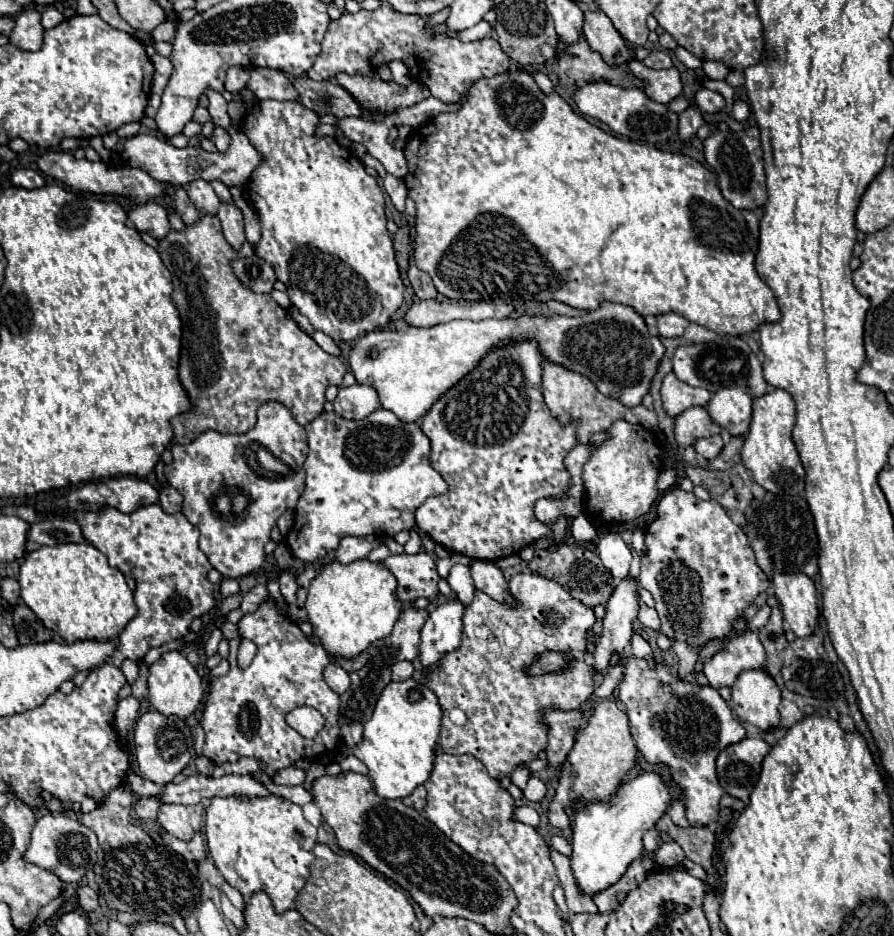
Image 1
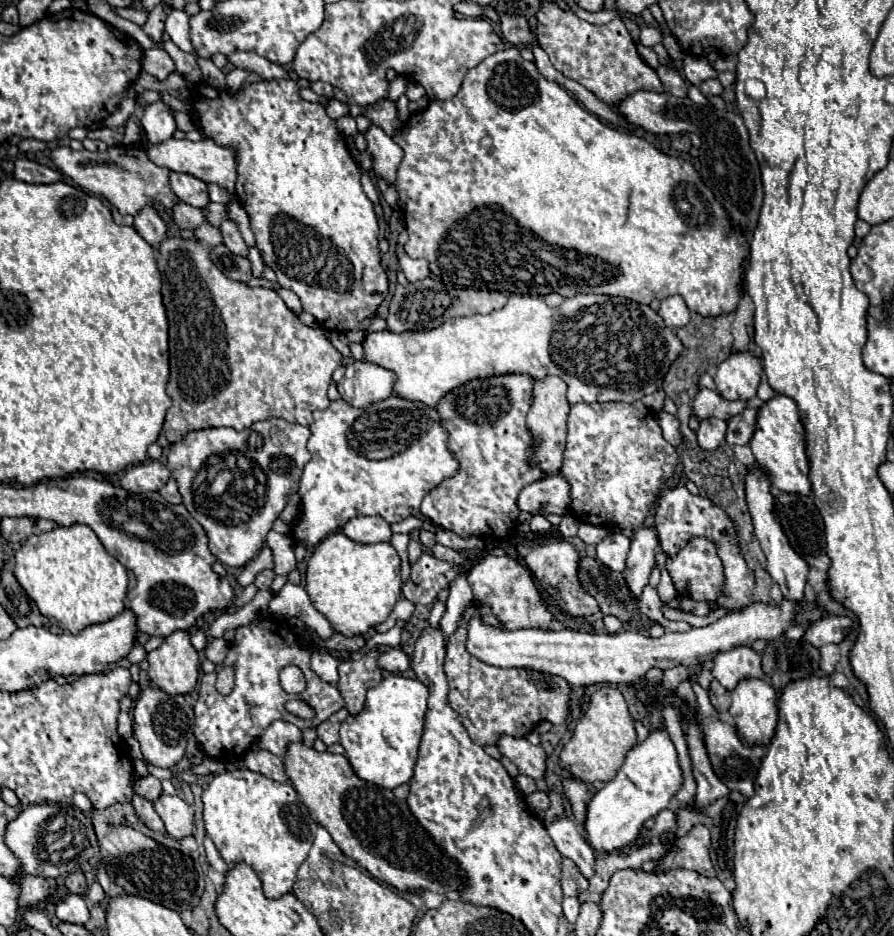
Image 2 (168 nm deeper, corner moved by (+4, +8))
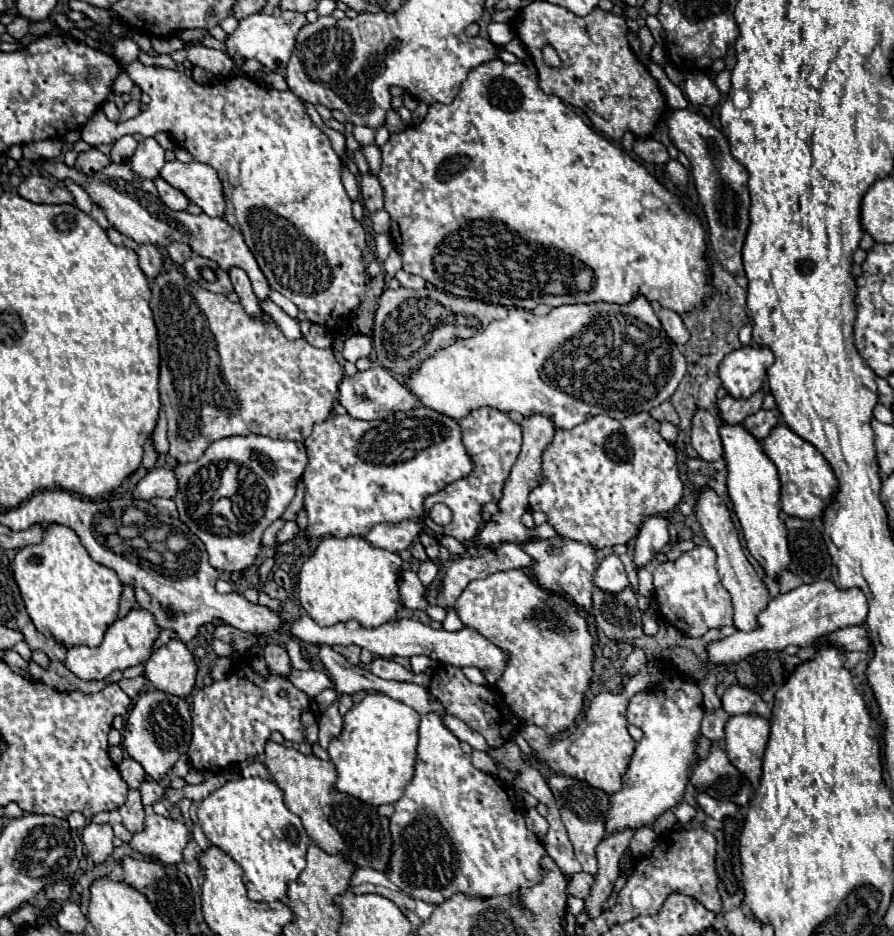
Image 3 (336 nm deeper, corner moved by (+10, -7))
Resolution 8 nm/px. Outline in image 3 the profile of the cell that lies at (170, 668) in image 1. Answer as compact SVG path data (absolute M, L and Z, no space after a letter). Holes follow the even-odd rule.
M179 639L151 653L145 663L145 677L163 693L187 697L195 685L197 665L191 651Z

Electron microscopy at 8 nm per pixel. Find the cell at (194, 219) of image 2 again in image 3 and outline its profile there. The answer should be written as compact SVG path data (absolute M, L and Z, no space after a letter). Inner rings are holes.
M179 241L169 243L167 251L169 251L169 255L171 255L171 259L173 259L175 263L183 263L187 257L191 257L191 255L193 255L191 247L189 247L187 243L179 243Z

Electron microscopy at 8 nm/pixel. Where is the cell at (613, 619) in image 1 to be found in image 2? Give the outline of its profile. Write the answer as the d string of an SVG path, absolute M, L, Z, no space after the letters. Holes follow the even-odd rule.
M641 526L635 530L635 536L631 540L631 550L627 556L627 568L625 568L625 580L635 598L641 596L641 590L645 588L649 574L655 566L655 552L659 546L659 538L655 536L653 526Z

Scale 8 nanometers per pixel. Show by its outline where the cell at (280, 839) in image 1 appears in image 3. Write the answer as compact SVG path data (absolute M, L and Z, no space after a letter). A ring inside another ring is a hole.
M261 777L229 781L199 803L197 817L211 845L241 865L251 901L283 899L289 883L305 869L305 853L311 841L301 819L285 807L283 791L273 781Z

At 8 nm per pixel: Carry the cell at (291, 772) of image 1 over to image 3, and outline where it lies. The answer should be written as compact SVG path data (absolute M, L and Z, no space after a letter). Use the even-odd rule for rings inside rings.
M255 761L255 763L247 765L247 767L241 771L241 775L243 775L243 777L261 777L261 779L267 779L267 781L271 781L269 769L267 769L263 763L259 763L259 761Z

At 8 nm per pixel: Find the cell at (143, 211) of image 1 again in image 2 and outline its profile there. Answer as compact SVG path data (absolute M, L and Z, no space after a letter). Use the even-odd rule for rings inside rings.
M143 208L137 216L135 216L135 222L133 222L133 228L153 246L153 248L159 248L159 244L165 240L165 222L161 220L161 216L151 208Z

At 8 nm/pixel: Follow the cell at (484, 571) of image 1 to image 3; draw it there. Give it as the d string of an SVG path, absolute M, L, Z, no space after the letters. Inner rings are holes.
M511 569L469 583L459 595L455 611L463 625L477 629L483 637L509 653L507 669L495 687L505 695L505 703L521 715L523 723L535 723L549 735L557 735L573 725L575 717L583 709L583 697L593 677L593 637L579 607L561 595L541 589L521 569Z

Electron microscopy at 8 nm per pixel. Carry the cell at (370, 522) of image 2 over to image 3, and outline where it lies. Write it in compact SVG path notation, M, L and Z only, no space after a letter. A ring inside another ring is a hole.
M421 521L417 523L379 523L375 525L367 535L365 541L369 541L377 549L387 549L393 553L399 553L407 549L421 531Z

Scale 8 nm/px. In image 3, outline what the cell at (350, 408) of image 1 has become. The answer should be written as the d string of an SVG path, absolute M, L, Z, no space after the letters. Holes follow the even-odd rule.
M375 365L367 371L359 371L357 375L349 377L345 375L341 385L339 385L339 403L347 409L347 413L353 419L363 419L363 421L373 421L373 419L383 419L385 415L397 413L397 411L409 411L411 407L417 405L417 399L409 395L409 389L405 389L391 371Z

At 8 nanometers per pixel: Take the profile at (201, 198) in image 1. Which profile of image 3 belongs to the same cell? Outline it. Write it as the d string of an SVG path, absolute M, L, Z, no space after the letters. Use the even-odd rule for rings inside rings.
M161 177L155 181L157 183L157 191L159 191L159 197L163 199L163 203L173 209L173 211L185 211L189 207L189 199L175 187L171 187L167 181L163 181Z

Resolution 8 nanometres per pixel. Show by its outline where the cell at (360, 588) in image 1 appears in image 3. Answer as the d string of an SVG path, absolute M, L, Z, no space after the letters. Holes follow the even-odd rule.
M325 537L315 553L303 563L299 573L299 601L305 613L321 627L331 627L337 623L357 621L361 627L373 629L387 621L391 621L401 605L399 601L399 589L397 589L397 577L401 571L401 557L391 551L375 549L361 537L349 537L349 539L337 539L337 537Z

